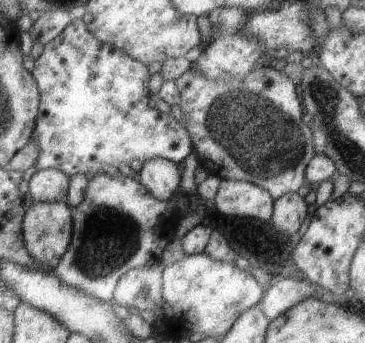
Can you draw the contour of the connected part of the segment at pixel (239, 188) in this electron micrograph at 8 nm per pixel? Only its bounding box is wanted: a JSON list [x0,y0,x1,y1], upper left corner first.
[214,178,275,224]

